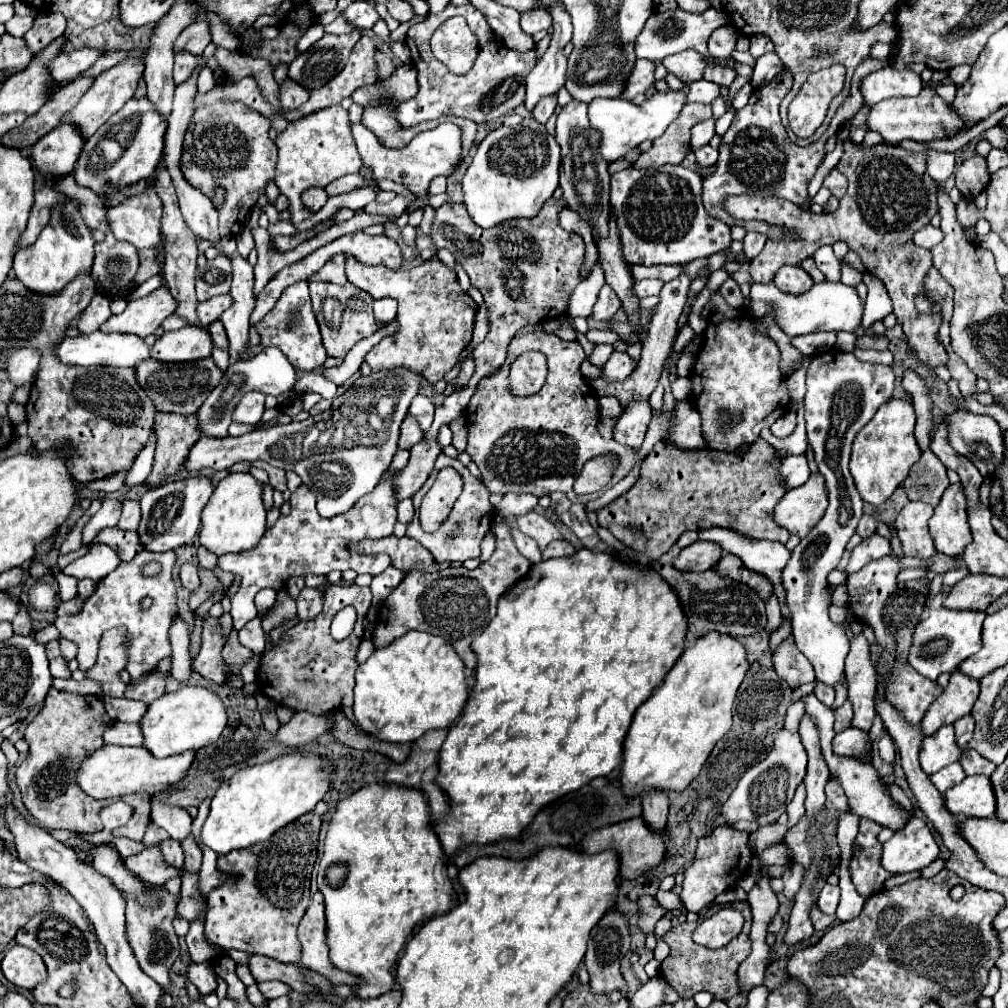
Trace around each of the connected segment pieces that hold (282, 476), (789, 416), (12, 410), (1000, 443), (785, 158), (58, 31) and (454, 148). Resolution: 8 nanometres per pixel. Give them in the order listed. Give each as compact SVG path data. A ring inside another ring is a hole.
M256 461L256 467L262 467L268 471L270 475L270 485L278 491L286 491L286 471L284 469L278 469L278 467L272 467L268 465L266 461Z
M786 413L786 417L780 417L776 423L772 423L770 431L774 437L786 437L796 429L796 415L794 413Z
M10 402L8 405L8 416L15 426L25 422L27 418L25 405Z
M958 409L954 415L948 415L948 439L950 439L952 447L960 455L970 459L984 477L992 475L992 471L996 467L1000 467L1000 463L1004 463L1004 459L1006 459L1004 429L998 425L998 421L994 421L988 415L974 415L970 411Z
M866 59L858 71L852 77L852 93L846 99L846 103L836 111L828 131L824 133L824 137L820 137L818 141L810 143L808 147L800 147L796 143L792 143L786 135L786 129L780 123L780 113L778 113L778 105L782 103L782 99L788 95L788 91L792 89L792 75L790 71L782 71L778 73L768 85L756 89L750 95L750 101L744 109L740 109L732 121L732 125L728 127L728 131L722 135L722 143L720 143L720 157L714 165L714 173L704 175L704 187L702 187L702 201L706 211L724 221L726 225L734 227L734 225L742 225L748 231L758 231L770 239L784 239L786 233L784 229L778 227L768 227L768 223L760 223L760 221L738 221L732 219L724 209L722 209L722 201L726 195L738 195L738 193L750 193L750 195L778 195L782 199L788 199L796 205L802 205L804 201L810 201L808 196L808 185L810 179L814 177L822 157L824 157L824 143L828 137L836 135L838 127L846 121L852 119L858 109L864 103L862 91L860 91L860 79L864 79L864 75L870 75L872 71L878 71L882 65L882 61L876 59Z
M62 13L52 15L38 15L34 21L34 27L24 35L26 45L36 55L40 49L44 49L52 39L60 37L66 29L66 17Z
M352 123L352 137L358 147L358 153L362 157L362 163L372 171L372 179L390 179L406 189L410 189L418 199L429 199L428 183L438 177L450 177L460 165L462 165L462 131L454 127L454 123L442 123L436 129L418 133L408 145L402 149L390 149L378 141L378 137L368 131L362 123Z

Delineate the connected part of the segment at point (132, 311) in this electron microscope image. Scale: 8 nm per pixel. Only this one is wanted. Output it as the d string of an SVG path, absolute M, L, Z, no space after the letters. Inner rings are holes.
M166 287L152 291L150 295L130 301L126 311L120 315L112 315L100 329L112 333L136 333L146 337L154 333L166 317L176 313L178 299Z

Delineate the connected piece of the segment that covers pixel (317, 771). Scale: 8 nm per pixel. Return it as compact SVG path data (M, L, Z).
M312 753L282 755L270 763L240 769L216 791L200 833L202 843L218 855L226 855L234 849L268 841L276 831L312 811L322 801L328 791L328 771L328 761Z

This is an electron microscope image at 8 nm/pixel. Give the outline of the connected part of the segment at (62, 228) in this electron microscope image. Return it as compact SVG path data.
M66 199L56 211L52 211L52 221L42 229L38 241L26 249L20 249L14 257L14 271L20 283L30 291L40 295L56 295L60 293L72 279L92 269L94 259L94 241L90 237L90 229L78 213L74 201Z

